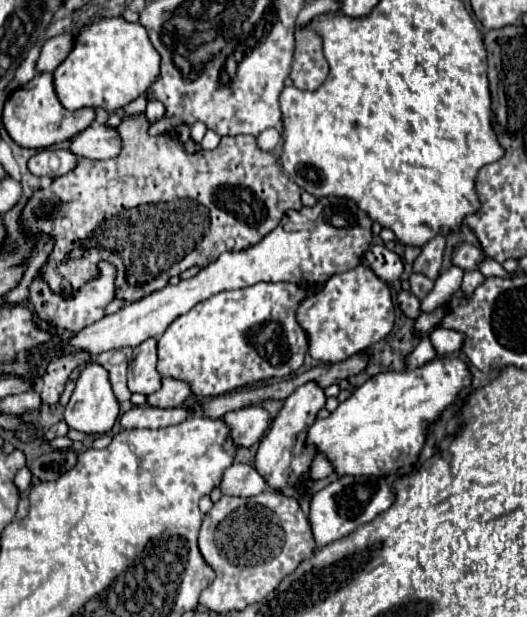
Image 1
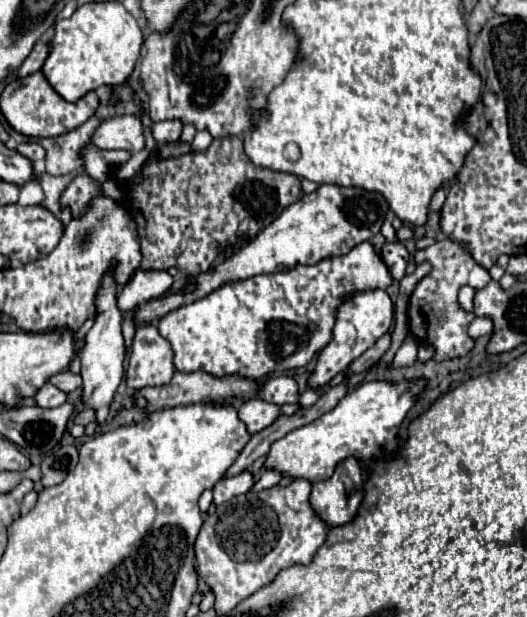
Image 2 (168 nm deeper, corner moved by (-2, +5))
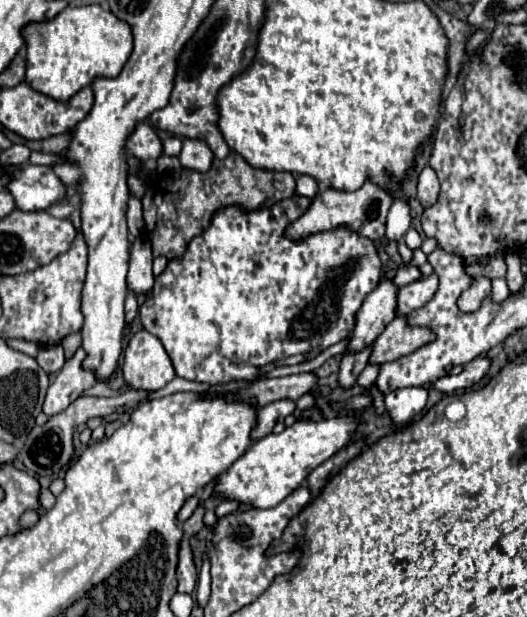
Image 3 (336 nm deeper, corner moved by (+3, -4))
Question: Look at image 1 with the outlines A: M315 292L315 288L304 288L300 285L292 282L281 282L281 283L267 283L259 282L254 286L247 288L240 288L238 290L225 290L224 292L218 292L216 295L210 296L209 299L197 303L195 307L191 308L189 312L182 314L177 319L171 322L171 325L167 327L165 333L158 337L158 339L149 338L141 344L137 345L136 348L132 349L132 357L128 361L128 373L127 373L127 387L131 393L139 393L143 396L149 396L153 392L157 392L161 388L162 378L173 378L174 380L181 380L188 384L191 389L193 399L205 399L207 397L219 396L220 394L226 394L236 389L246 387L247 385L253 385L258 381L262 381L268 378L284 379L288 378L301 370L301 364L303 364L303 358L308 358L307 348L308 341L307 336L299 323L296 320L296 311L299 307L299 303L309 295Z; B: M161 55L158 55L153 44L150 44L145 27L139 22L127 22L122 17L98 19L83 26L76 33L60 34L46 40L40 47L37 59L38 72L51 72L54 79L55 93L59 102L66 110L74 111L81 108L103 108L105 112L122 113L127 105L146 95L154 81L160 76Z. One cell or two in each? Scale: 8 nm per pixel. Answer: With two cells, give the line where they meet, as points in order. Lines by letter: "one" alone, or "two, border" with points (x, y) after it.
A: two, border (157, 340), (155, 368), (162, 377)
B: two, border (77, 32), (76, 39), (69, 53), (51, 72)

